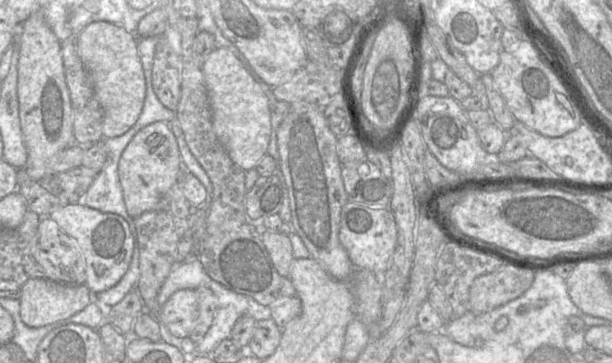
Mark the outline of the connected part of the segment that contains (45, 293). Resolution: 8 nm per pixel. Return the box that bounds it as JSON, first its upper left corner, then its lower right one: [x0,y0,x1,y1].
[20,278,93,327]

